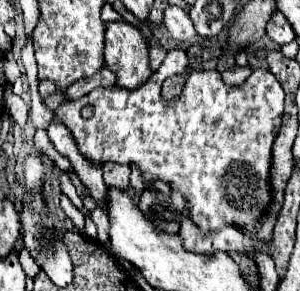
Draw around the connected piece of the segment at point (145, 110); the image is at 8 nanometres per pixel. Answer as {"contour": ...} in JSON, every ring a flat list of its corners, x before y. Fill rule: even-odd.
{"contour":[[173,49,167,53,159,71,155,71,145,85,139,89,127,91,118,87,96,88,77,99,65,101,55,115,71,129,79,149,93,163,115,161,137,165,143,173,143,181,161,179,169,187,181,191,185,201,189,203,193,223,199,229,213,231,227,225,249,225,255,223,271,203,269,189,269,169,271,169,271,145,275,141,275,133,279,133,281,115,283,115,283,87,277,77,269,71,255,69,251,77,241,87,229,87,223,83,221,75,215,71,199,71,191,73,185,81,183,91,177,99,163,99,163,83,167,77,181,75,189,69,187,53,181,49],[85,105,93,107,93,115,89,119,81,117,81,109]]}

